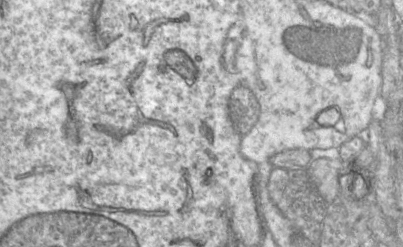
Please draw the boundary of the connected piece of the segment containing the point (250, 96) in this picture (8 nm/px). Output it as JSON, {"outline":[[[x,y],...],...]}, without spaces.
{"outline":[[[245,85],[237,86],[230,96],[230,115],[241,135],[247,134],[259,118],[260,106],[255,94]]]}

